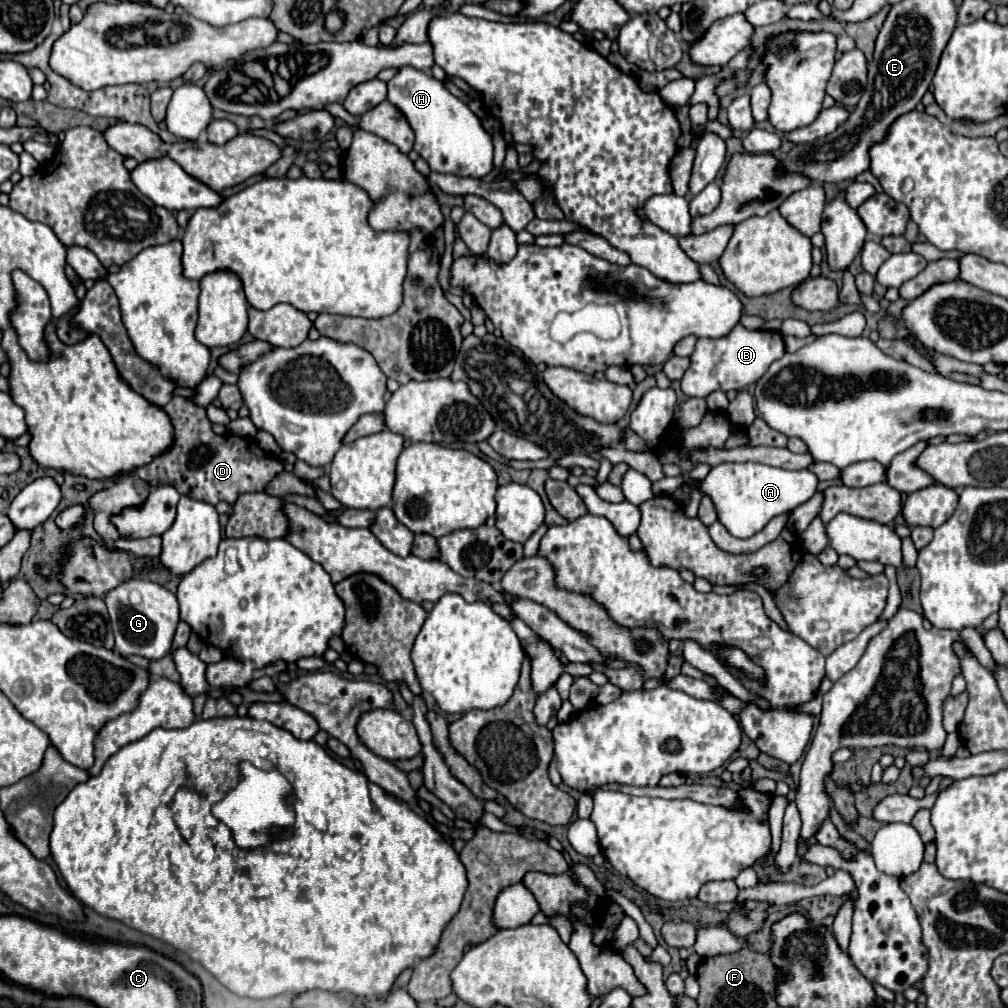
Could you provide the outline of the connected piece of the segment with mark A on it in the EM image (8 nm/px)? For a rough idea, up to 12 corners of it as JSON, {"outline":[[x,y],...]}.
{"outline":[[720,463],[686,483],[748,539],[816,493],[806,469]]}

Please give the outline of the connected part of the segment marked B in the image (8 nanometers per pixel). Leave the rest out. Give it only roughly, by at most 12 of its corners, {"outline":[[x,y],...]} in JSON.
{"outline":[[742,323],[698,339],[688,397],[742,391],[786,353],[780,331]]}

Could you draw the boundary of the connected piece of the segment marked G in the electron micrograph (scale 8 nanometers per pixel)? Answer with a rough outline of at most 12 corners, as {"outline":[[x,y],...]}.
{"outline":[[126,579],[104,603],[114,651],[160,659],[180,621],[176,595]]}

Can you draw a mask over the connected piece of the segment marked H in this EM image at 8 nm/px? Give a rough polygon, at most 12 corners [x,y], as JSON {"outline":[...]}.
{"outline":[[402,67],[388,101],[432,171],[484,177],[490,133],[442,81]]}

